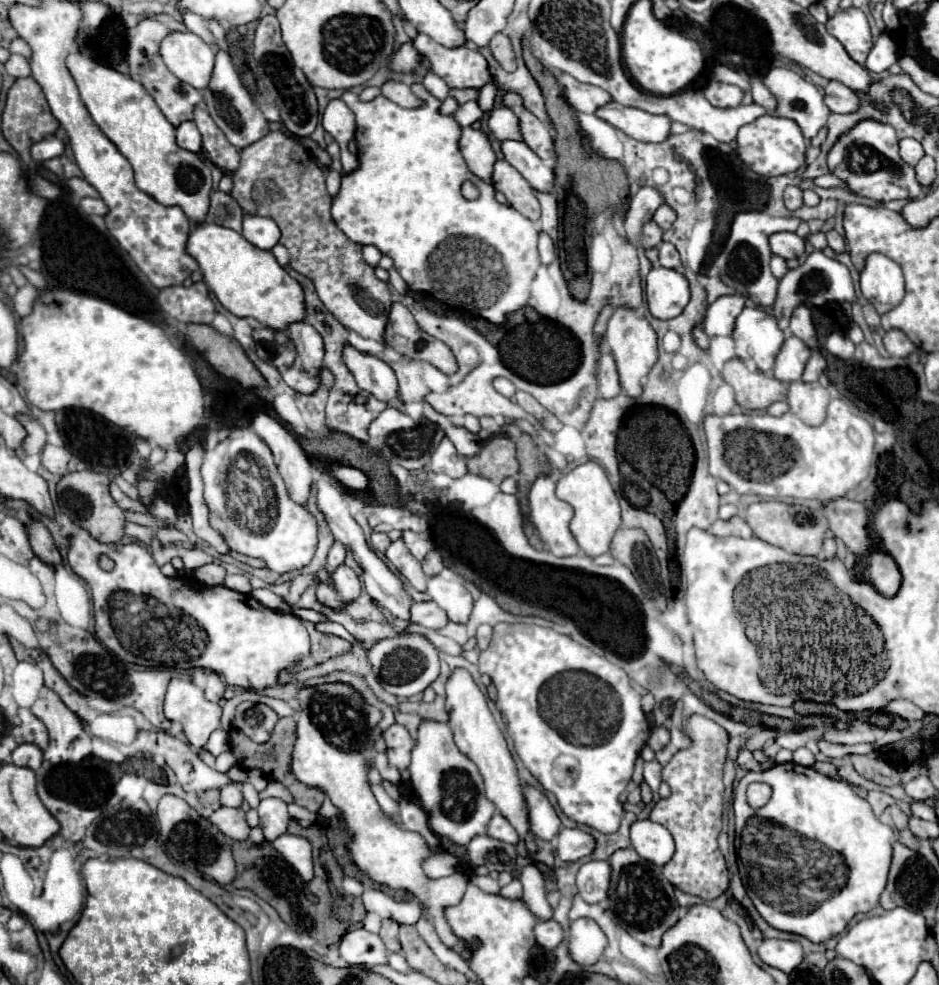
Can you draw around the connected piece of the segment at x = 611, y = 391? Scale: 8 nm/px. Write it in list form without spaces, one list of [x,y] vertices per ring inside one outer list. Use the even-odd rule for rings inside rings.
[[[605,352],[599,360],[599,370],[597,370],[597,380],[599,380],[599,396],[609,400],[621,394],[619,386],[619,376],[617,376],[617,366],[613,364],[613,356]]]

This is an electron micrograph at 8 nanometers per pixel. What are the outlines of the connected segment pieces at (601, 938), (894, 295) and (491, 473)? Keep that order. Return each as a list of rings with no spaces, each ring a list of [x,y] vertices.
[[[579,918],[571,922],[569,928],[569,958],[581,966],[595,964],[607,946],[607,938],[603,930],[591,918]]]
[[[873,254],[865,262],[865,270],[861,272],[861,292],[875,306],[877,314],[885,314],[901,304],[905,296],[905,282],[901,276],[901,268],[893,264],[887,256]]]
[[[491,436],[483,442],[479,456],[467,460],[469,472],[501,484],[507,476],[515,476],[519,462],[515,458],[515,442],[505,436]]]

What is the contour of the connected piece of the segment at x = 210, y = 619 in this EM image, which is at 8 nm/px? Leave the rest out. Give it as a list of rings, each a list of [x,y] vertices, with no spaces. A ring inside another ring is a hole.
[[[79,528],[79,532],[69,540],[71,546],[67,560],[73,572],[89,584],[93,594],[95,634],[123,662],[141,666],[210,669],[223,674],[229,686],[261,692],[263,688],[277,686],[279,672],[293,668],[309,654],[311,638],[303,626],[303,620],[295,614],[275,612],[257,602],[253,596],[229,590],[225,586],[205,586],[183,576],[163,576],[149,550],[141,544],[101,544],[83,528]],[[99,554],[107,554],[115,560],[113,572],[99,568]],[[107,606],[109,614],[105,612]],[[117,640],[127,652],[117,648]],[[133,652],[143,654],[135,656]]]

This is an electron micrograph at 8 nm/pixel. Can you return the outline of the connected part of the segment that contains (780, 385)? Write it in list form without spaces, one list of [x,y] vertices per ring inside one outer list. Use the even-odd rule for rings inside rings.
[[[739,358],[725,362],[721,374],[723,380],[735,390],[735,400],[741,408],[763,410],[777,400],[785,400],[787,396],[787,382],[781,382],[759,370],[749,370]]]

